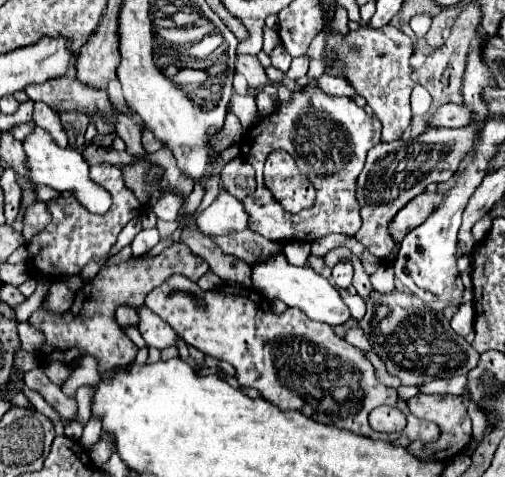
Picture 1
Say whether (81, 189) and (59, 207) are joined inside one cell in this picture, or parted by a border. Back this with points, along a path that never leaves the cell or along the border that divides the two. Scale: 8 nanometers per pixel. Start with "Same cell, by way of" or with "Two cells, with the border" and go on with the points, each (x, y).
Two cells, with the border (63, 194), (73, 195), (74, 199), (77, 199), (78, 203), (81, 204), (82, 207), (85, 207), (89, 212), (92, 212), (94, 215)

